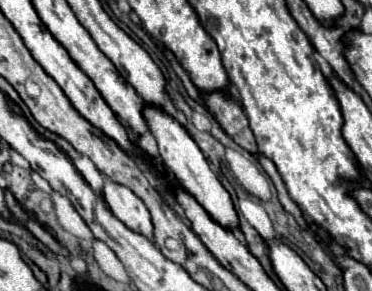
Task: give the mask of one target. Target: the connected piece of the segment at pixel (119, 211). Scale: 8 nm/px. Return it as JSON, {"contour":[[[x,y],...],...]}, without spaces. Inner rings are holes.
{"contour":[[[105,181],[103,197],[117,219],[121,219],[129,229],[153,239],[151,215],[149,215],[145,203],[129,187],[113,183],[113,181]]]}

